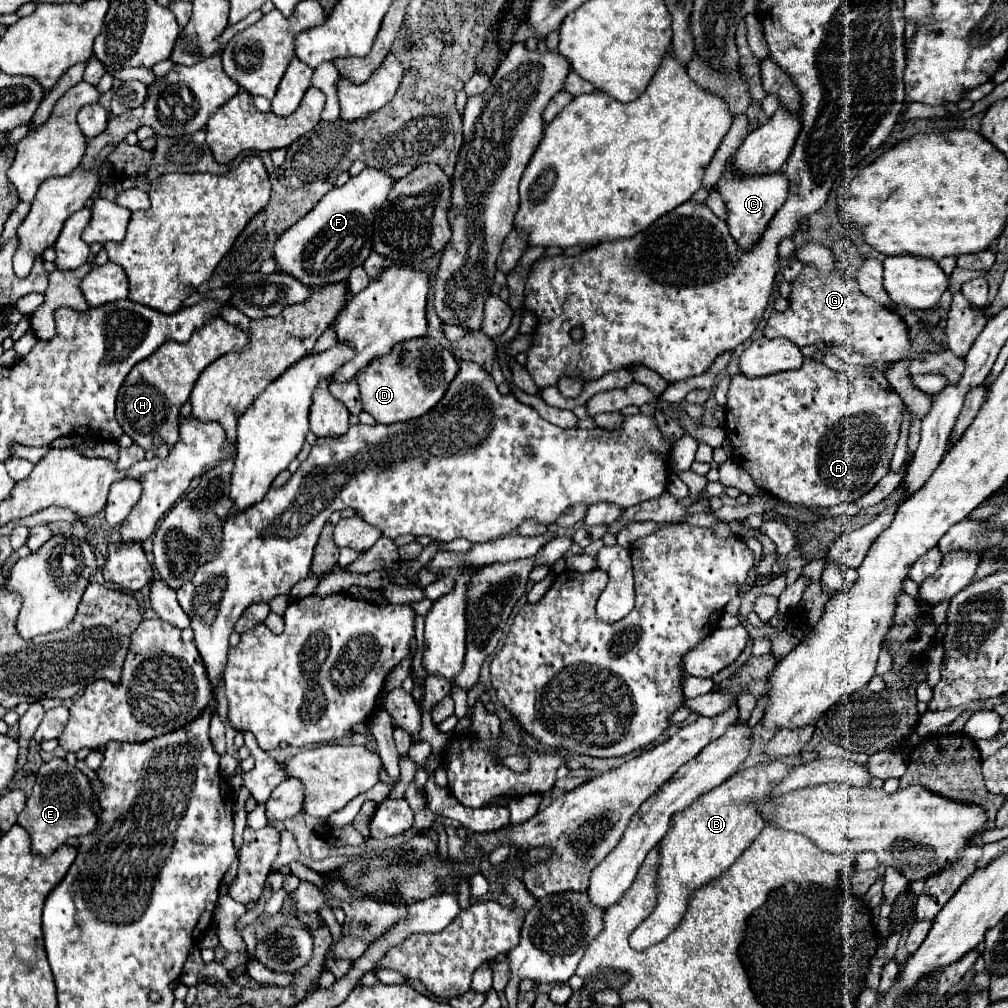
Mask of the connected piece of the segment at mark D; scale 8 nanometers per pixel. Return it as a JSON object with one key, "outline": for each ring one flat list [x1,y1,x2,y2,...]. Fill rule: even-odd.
{"outline":[[424,336,398,344,390,356,372,362,356,376,356,380,360,386,364,410,380,424,394,424,408,422,430,412,442,400,456,374,458,362,452,352,444,346,438,346,436,340]]}

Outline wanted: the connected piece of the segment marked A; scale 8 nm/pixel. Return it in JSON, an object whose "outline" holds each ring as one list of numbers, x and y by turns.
{"outline":[[806,358,802,368,798,368,798,370,778,372,778,374,770,374,770,376,762,376,762,378,746,378,744,374,734,376,730,390,728,390,724,430,726,430,726,440,732,444,732,448,736,452,738,464,744,470,748,468,748,474,752,476,752,480,756,482,758,488,762,488,768,494,772,494,774,498,790,502,790,504,798,504,798,506,806,506,806,508,832,508,832,506,838,506,838,504,856,502,860,496,870,492,878,484,878,480,882,476,886,476,886,472,890,472,888,466,890,466,890,460,892,460,894,446,898,442,900,424,902,424,902,410,904,410,902,406,892,406,892,392,878,388,878,384,874,382,872,376,856,374,854,378,848,378,848,372,834,372,826,364,816,362,812,358]]}

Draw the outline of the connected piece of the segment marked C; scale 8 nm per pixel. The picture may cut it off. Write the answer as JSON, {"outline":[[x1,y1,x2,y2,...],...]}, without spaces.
{"outline":[[730,160,724,164,724,172,722,172,720,180,716,182,714,190,720,192,726,208,728,208,730,234,734,236,734,240,742,248,748,250,750,246,754,246,754,242,758,242,758,238,766,230,766,226,772,220,772,216,776,214,776,210,786,202,786,196,788,196,788,190,790,190,790,182,784,176,784,172,742,176,742,174,732,172,728,166,730,166]]}

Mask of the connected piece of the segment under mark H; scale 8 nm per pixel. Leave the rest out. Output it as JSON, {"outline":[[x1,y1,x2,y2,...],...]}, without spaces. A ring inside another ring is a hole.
{"outline":[[222,318,206,322,202,328,194,330,188,342,164,342,154,354,146,360,138,362,130,376,126,376,116,404,116,420,124,428,124,432,146,450,148,440,160,438,166,444,174,444,178,440,178,414,184,402,190,398,190,392,200,376,200,372,218,360,222,354,242,350,248,344,248,334,234,328]]}

